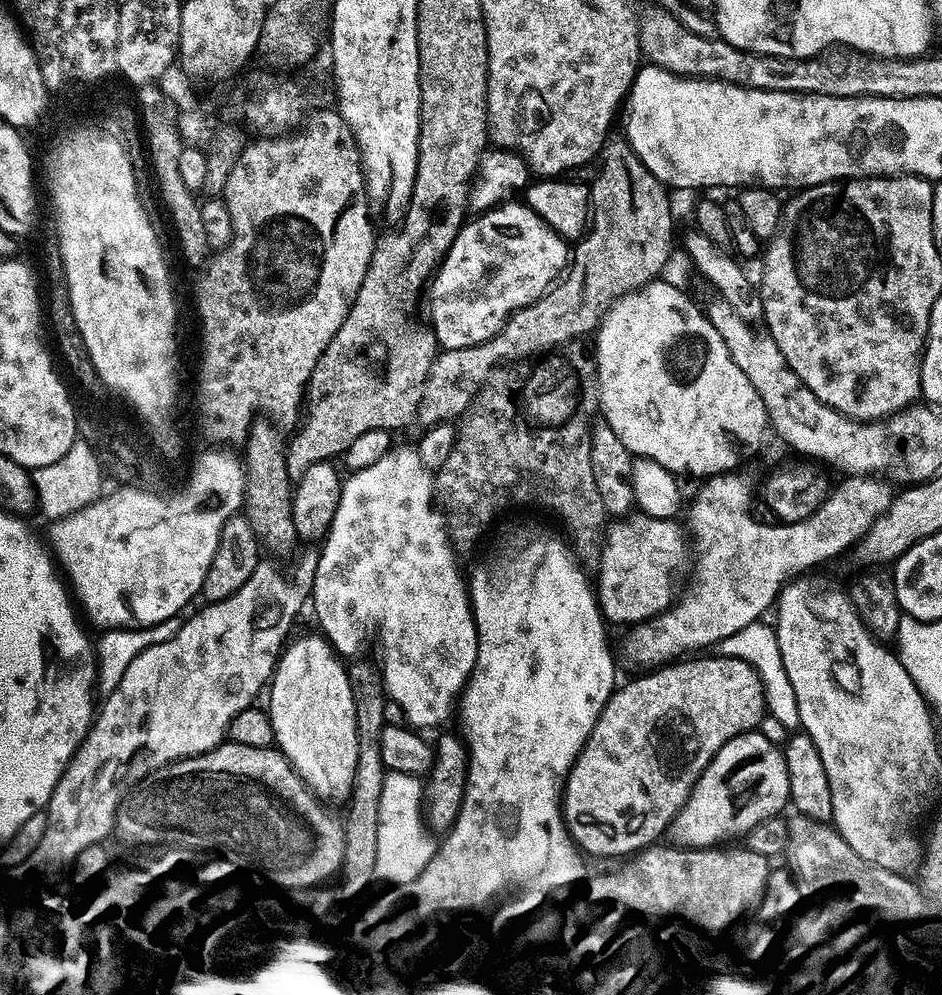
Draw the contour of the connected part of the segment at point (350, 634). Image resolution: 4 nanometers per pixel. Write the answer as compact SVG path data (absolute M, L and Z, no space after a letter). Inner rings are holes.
M397 447L390 454L386 454L386 458L382 458L382 462L370 466L370 470L353 472L343 481L338 514L334 518L331 531L328 532L322 544L318 574L314 582L310 604L311 607L316 607L316 620L320 623L321 628L319 631L341 657L349 658L348 656L358 655L368 640L368 632L372 632L376 628L377 634L380 635L380 660L384 663L382 683L387 699L391 703L393 700L404 711L405 718L409 720L405 721L416 730L436 728L439 724L446 723L451 716L453 719L458 708L458 701L464 695L464 689L468 687L468 682L472 679L472 671L475 670L478 662L480 635L476 629L476 617L472 611L470 590L465 579L463 582L460 578L460 564L456 561L456 555L458 552L448 530L448 517L438 507L437 477L434 475L433 469L425 464L423 455L417 449L415 452L412 448Z

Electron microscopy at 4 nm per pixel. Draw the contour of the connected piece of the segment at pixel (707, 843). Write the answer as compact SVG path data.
M747 732L744 736L734 738L710 762L710 766L700 775L700 781L694 786L686 806L677 814L672 822L670 836L675 843L685 850L697 848L714 848L736 842L739 838L747 837L748 833L756 829L767 820L777 819L780 811L789 807L792 795L790 794L790 774L784 761L781 745L770 742L759 732Z

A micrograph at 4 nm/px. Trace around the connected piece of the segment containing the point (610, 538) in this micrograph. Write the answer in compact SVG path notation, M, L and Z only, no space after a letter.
M633 514L617 519L607 529L598 569L598 599L609 625L639 626L672 607L678 596L676 579L690 564L690 540L685 529L678 525L676 520Z

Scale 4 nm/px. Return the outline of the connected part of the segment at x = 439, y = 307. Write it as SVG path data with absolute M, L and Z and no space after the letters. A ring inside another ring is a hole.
M511 200L499 208L477 215L473 220L466 223L458 234L426 292L428 312L432 315L430 327L436 334L437 345L444 350L466 350L500 335L514 313L534 305L555 287L567 271L572 256L567 240L524 202Z

